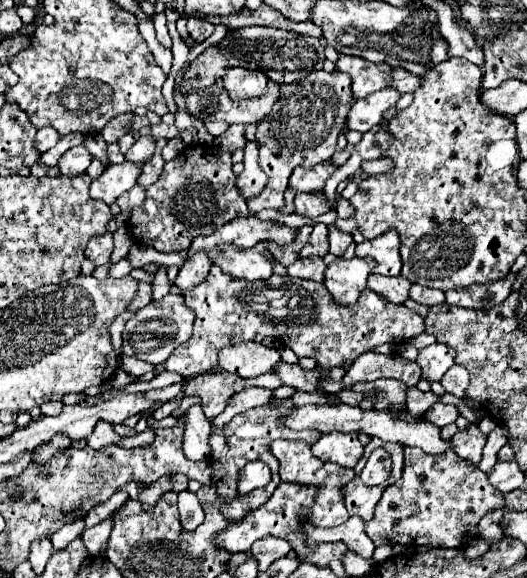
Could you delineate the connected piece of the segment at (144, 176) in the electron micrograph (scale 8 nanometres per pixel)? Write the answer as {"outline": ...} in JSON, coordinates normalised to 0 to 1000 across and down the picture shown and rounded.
{"outline":[[[302,240],[298,244],[298,260],[294,260],[290,273],[287,273],[279,284],[271,284],[271,298],[268,298],[264,311],[260,311],[260,318],[264,318],[268,325],[279,325],[279,322],[287,322],[290,315],[298,315],[298,308],[302,308],[302,301],[306,301],[306,294],[309,294],[309,284],[313,284],[306,263],[315,246],[317,240]]]}

